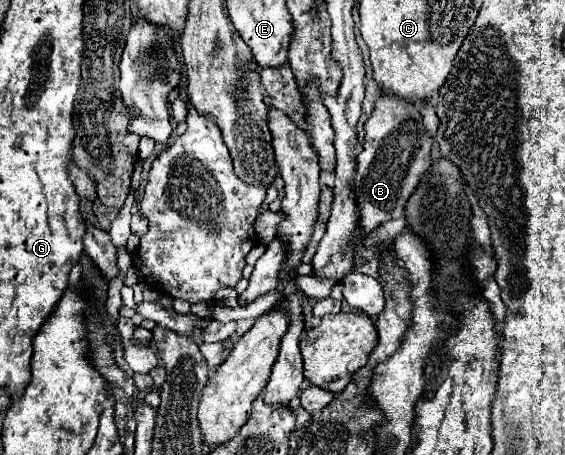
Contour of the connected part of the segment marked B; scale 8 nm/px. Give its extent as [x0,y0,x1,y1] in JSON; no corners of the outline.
[354,93,432,231]

